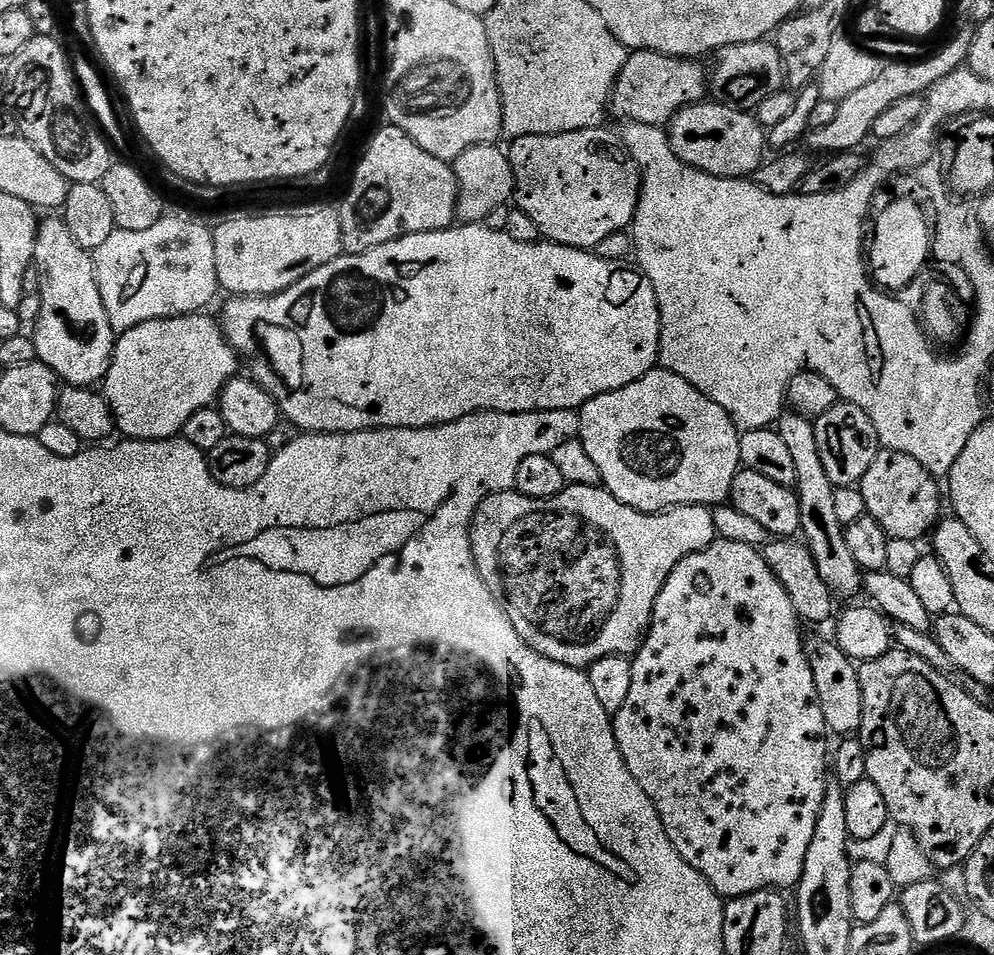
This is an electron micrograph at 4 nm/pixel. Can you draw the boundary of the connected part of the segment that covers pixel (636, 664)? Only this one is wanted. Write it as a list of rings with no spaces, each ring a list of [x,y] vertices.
[[[719,538],[706,550],[684,556],[670,574],[662,594],[652,611],[652,625],[632,660],[634,682],[630,682],[630,694],[613,719],[612,729],[618,742],[618,750],[626,762],[626,770],[634,774],[634,782],[642,786],[646,798],[654,802],[658,818],[678,854],[721,898],[745,896],[765,890],[795,889],[802,878],[802,866],[806,862],[806,850],[810,850],[810,838],[814,838],[814,825],[824,801],[826,779],[824,772],[830,768],[830,733],[822,718],[822,706],[818,702],[818,689],[814,687],[814,674],[804,653],[805,637],[800,636],[802,621],[790,602],[790,594],[778,582],[778,578],[764,560],[760,548],[751,548],[742,542],[730,542]]]

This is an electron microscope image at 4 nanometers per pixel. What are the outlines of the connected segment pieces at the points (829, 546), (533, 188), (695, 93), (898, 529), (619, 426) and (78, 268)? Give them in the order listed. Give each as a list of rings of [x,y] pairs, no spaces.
[[[784,414],[778,421],[778,431],[782,442],[786,442],[786,447],[790,449],[794,461],[796,475],[794,491],[800,511],[799,535],[803,543],[808,545],[810,554],[814,558],[814,566],[818,566],[818,574],[822,574],[822,582],[826,582],[826,586],[837,597],[856,595],[859,597],[864,587],[864,572],[850,555],[850,546],[846,546],[844,533],[846,525],[838,522],[837,489],[826,475],[826,469],[822,467],[822,454],[818,454],[816,425],[807,416]]]
[[[601,126],[598,128],[587,128],[586,130],[563,132],[562,134],[550,134],[549,136],[523,136],[507,145],[508,161],[512,167],[514,182],[516,183],[515,203],[526,214],[530,214],[530,219],[536,223],[541,237],[545,241],[561,244],[562,246],[570,246],[571,248],[594,250],[598,246],[598,242],[603,242],[610,234],[618,234],[625,231],[636,216],[638,202],[640,201],[640,169],[636,167],[636,163],[632,161],[631,156],[624,149],[621,137],[617,133],[615,136],[614,133],[607,132],[606,129],[607,127]]]
[[[650,50],[633,51],[612,85],[611,115],[613,112],[620,122],[655,128],[671,124],[680,109],[699,104],[709,95],[710,72],[700,64],[703,63],[696,58],[667,56]]]
[[[882,450],[878,454],[878,458],[874,458],[874,462],[870,462],[870,470],[866,470],[866,474],[861,478],[858,485],[858,491],[864,499],[864,511],[867,515],[874,518],[874,522],[878,522],[878,526],[882,526],[882,530],[890,538],[906,538],[917,542],[924,539],[935,529],[936,525],[942,519],[940,513],[940,496],[942,500],[942,488],[938,485],[937,477],[923,468],[918,462],[914,462],[914,458],[910,458],[901,452],[889,452]]]
[[[662,367],[651,368],[638,382],[622,386],[610,394],[598,394],[579,409],[580,434],[586,454],[598,466],[600,484],[626,506],[639,512],[662,512],[677,504],[703,504],[719,506],[731,497],[732,483],[736,473],[741,471],[740,437],[741,429],[706,394],[702,394],[686,378],[678,378]]]
[[[56,218],[37,227],[34,262],[42,278],[42,314],[34,325],[37,360],[50,366],[65,385],[99,385],[108,374],[118,333],[110,326],[106,306],[102,306],[93,253],[70,234],[70,226],[63,219]]]

